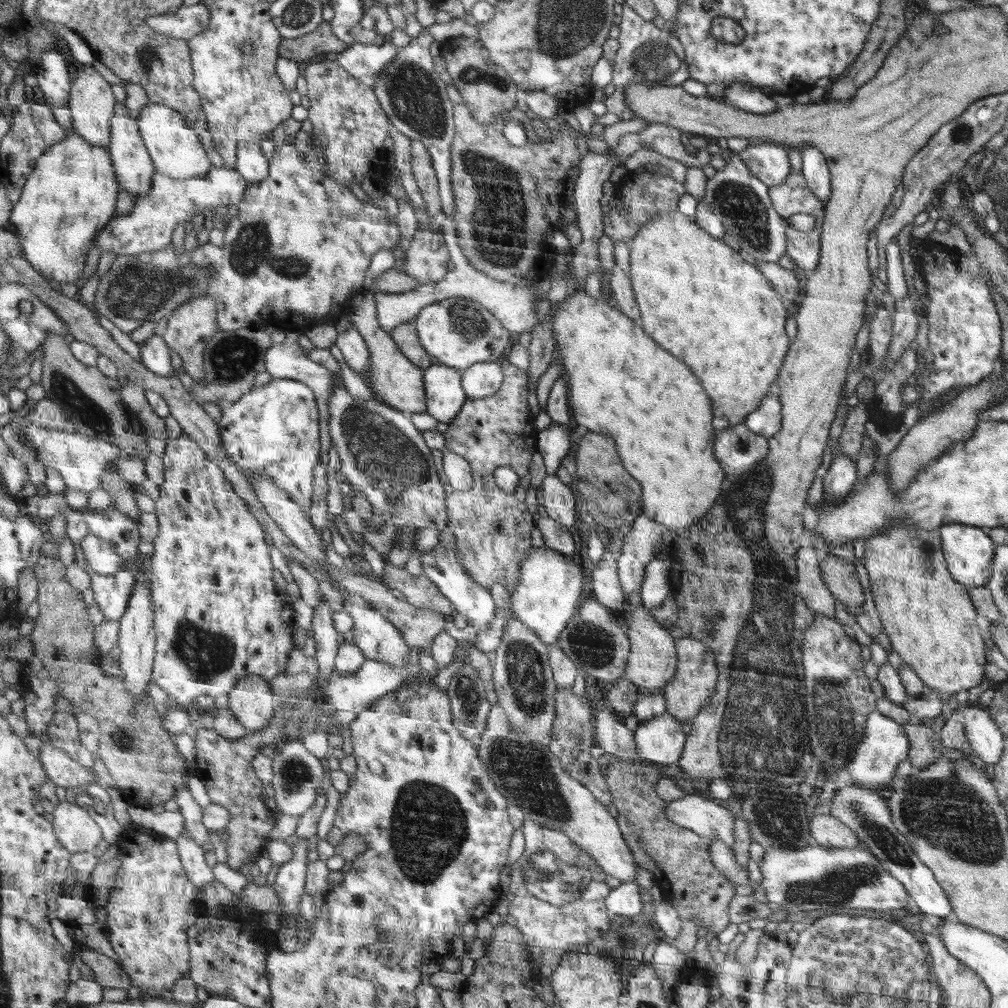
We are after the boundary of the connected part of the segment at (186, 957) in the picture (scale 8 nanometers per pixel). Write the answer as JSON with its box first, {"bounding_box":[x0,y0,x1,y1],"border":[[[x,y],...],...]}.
{"bounding_box":[106,824,200,997],"border":[[[132,824],[117,845],[120,853],[116,858],[121,859],[121,867],[106,907],[113,934],[109,939],[120,956],[125,972],[133,978],[135,986],[144,990],[146,995],[167,997],[180,979],[191,976],[191,938],[188,936],[188,928],[198,922],[200,888],[187,873],[183,857],[179,853],[178,841]]]}

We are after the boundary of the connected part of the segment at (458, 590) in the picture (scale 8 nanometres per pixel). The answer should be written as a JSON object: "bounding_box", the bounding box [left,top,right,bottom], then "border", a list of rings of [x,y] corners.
{"bounding_box":[417,544,497,632],"border":[[[438,544],[431,551],[422,552],[422,556],[417,559],[422,565],[423,576],[439,586],[440,593],[455,605],[456,610],[467,618],[468,624],[474,626],[476,632],[484,632],[492,626],[497,610],[494,598],[487,588],[476,584],[475,580],[468,576],[468,572],[458,564],[458,558],[452,550]]]}

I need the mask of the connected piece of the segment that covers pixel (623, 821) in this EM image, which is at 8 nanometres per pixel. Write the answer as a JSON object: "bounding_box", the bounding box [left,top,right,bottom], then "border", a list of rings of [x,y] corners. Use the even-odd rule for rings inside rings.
{"bounding_box":[597,752,736,954],"border":[[[605,752],[597,759],[601,766],[601,773],[608,785],[612,804],[618,810],[618,820],[620,828],[623,830],[624,838],[627,840],[628,848],[634,853],[636,865],[647,870],[654,879],[654,885],[659,886],[663,892],[664,900],[672,905],[679,914],[681,920],[681,933],[670,942],[682,953],[688,954],[696,944],[700,933],[703,931],[714,931],[716,936],[728,926],[729,922],[729,902],[736,895],[736,890],[732,883],[726,879],[718,868],[712,864],[710,857],[711,841],[708,837],[699,836],[691,829],[684,828],[667,818],[665,806],[667,801],[662,800],[655,791],[656,783],[662,778],[663,773],[650,766],[644,766],[641,762],[627,762],[620,760],[613,754]],[[694,919],[700,921],[700,926],[696,925]]]}

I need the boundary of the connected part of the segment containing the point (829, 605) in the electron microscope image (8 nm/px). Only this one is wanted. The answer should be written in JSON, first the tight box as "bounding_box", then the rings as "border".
{"bounding_box":[796,545,836,618],"border":[[[812,545],[800,548],[798,552],[798,583],[796,590],[809,610],[836,618],[836,598],[827,590],[822,572]]]}

